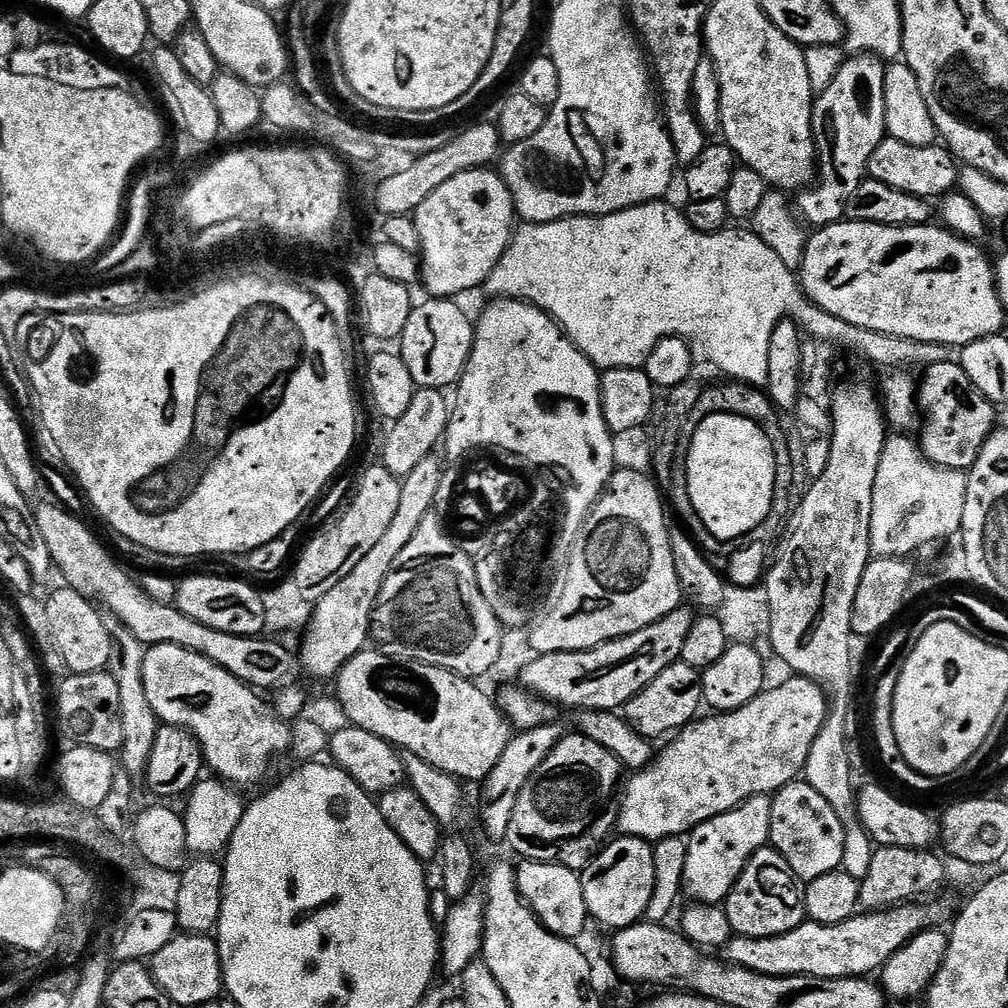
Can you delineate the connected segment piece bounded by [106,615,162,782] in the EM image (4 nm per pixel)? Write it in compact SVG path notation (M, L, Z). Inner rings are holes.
M107 617L110 634L110 662L107 671L118 682L118 696L122 698L122 738L124 744L118 753L119 763L123 771L132 775L133 781L144 780L144 771L150 762L150 750L154 750L154 738L162 727L160 719L154 714L154 706L150 706L150 698L146 698L146 682L144 681L145 645L140 643L134 634L118 617Z

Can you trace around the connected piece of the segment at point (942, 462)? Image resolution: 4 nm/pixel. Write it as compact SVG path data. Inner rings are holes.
M958 362L929 364L923 372L924 377L918 380L918 408L922 413L918 437L920 451L925 460L938 467L960 472L971 469L986 438L997 427L997 405L990 403L982 390L970 382L970 374L966 374Z

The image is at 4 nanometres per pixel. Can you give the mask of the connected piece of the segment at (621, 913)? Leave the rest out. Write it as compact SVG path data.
M620 836L605 843L599 854L584 867L580 873L582 894L593 921L605 924L611 930L619 930L639 924L647 917L650 898L654 894L652 850L653 845L647 840L640 840L637 836Z

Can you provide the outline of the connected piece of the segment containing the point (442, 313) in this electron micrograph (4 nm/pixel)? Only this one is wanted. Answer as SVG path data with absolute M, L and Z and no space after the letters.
M428 298L425 304L417 303L410 314L410 322L406 322L406 330L398 341L398 355L406 362L406 370L410 370L410 378L414 378L417 388L439 388L459 385L460 376L472 353L472 343L476 340L473 317L468 317L452 298Z

